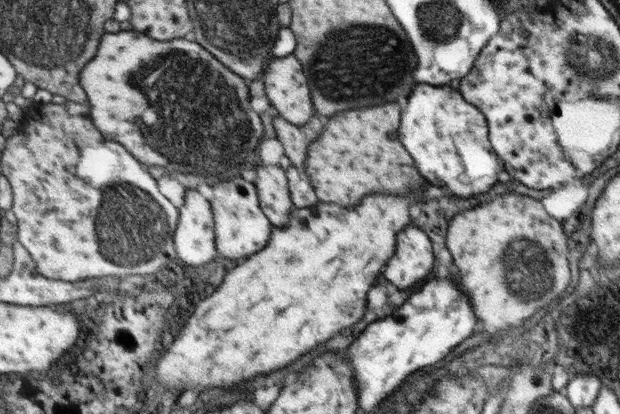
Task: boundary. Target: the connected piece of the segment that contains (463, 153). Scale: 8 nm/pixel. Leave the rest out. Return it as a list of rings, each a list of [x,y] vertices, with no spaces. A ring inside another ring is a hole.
[[[448,85],[414,86],[410,98],[406,100],[406,108],[402,110],[402,146],[406,146],[414,162],[418,162],[418,172],[432,186],[447,188],[451,196],[458,198],[486,192],[497,181],[496,174],[503,170],[502,160],[492,151],[487,134],[487,122],[482,113],[466,101],[458,90],[453,90]]]

